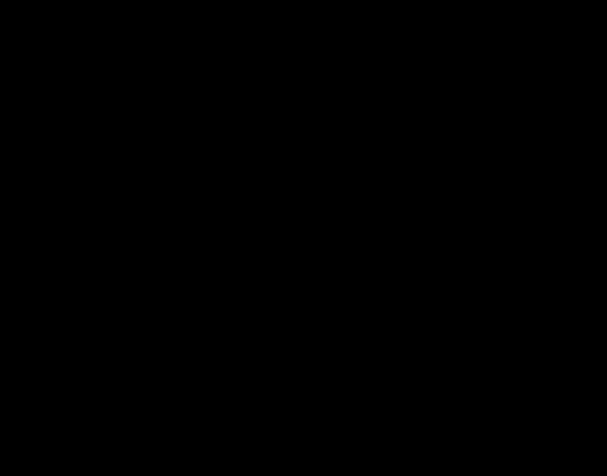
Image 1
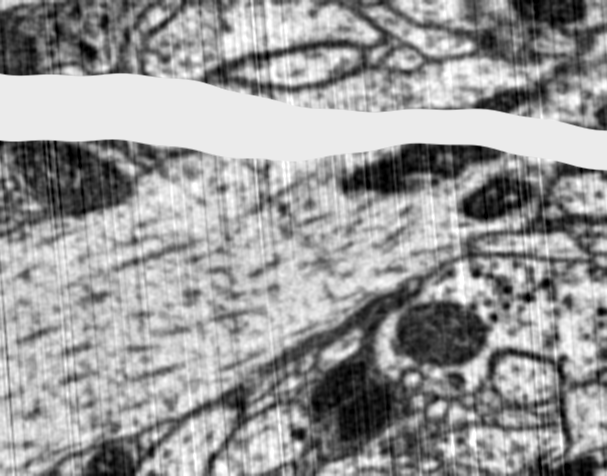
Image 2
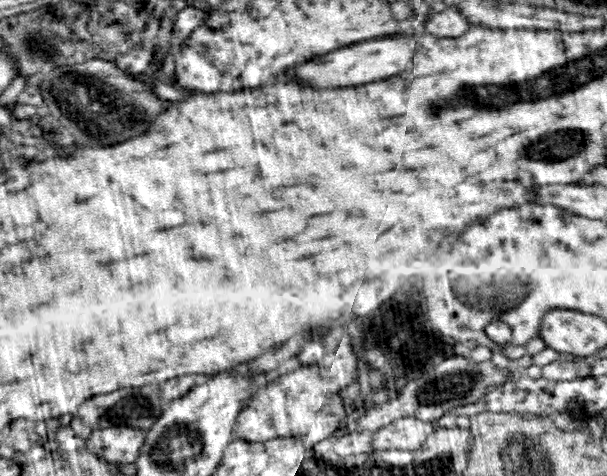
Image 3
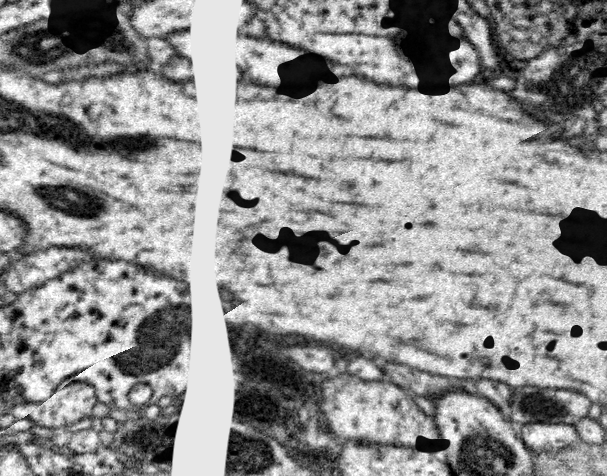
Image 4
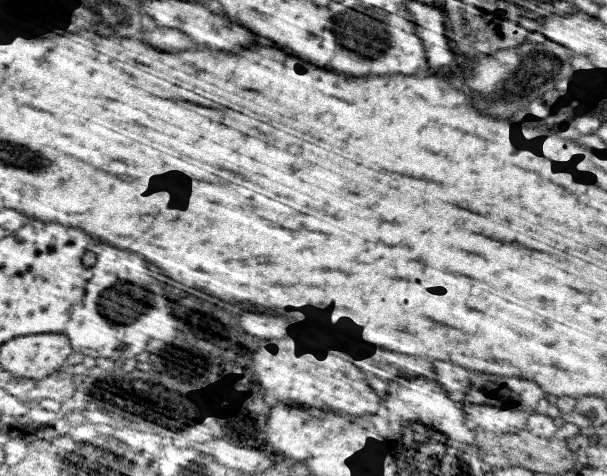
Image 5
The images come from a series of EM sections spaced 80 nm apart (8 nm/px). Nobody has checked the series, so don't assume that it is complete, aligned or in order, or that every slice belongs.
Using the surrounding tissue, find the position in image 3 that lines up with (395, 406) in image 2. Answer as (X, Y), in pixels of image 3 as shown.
(436, 355)

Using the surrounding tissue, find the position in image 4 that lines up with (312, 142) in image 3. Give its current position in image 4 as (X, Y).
(343, 143)

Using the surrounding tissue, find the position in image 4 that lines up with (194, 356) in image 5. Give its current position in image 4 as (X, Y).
(257, 398)

